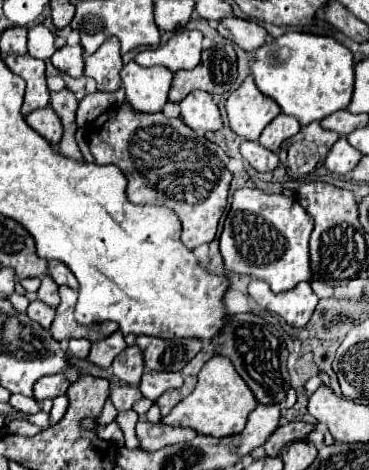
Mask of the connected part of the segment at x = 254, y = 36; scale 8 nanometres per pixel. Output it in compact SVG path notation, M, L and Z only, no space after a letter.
M224 17L218 25L218 33L242 47L244 51L260 49L268 37L268 31L262 25L238 17Z

